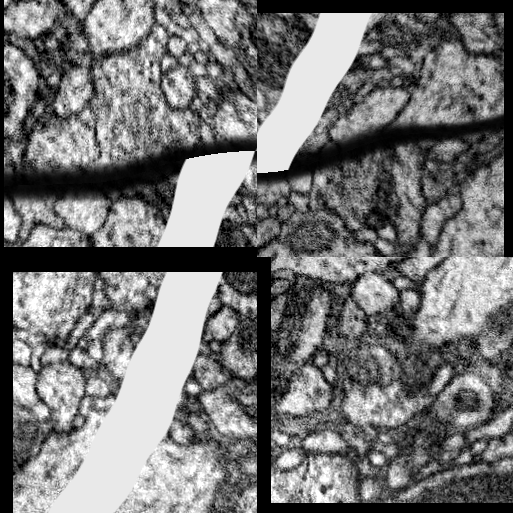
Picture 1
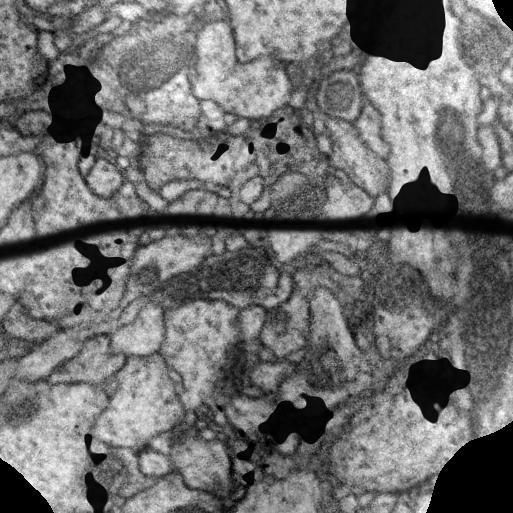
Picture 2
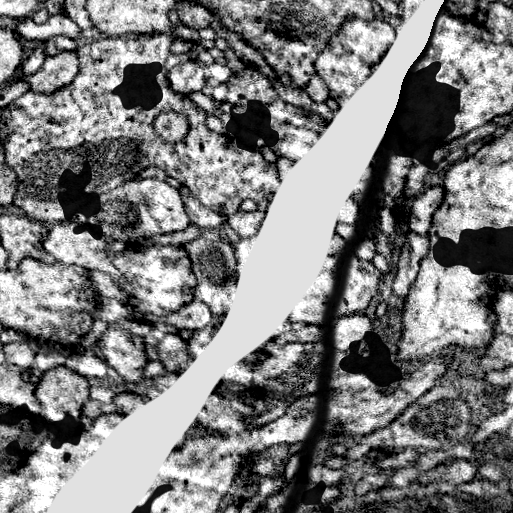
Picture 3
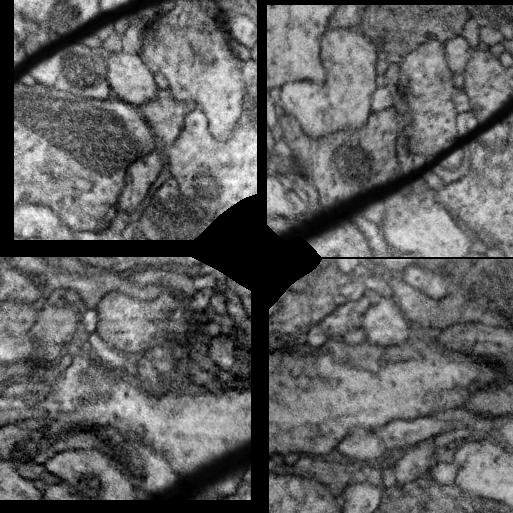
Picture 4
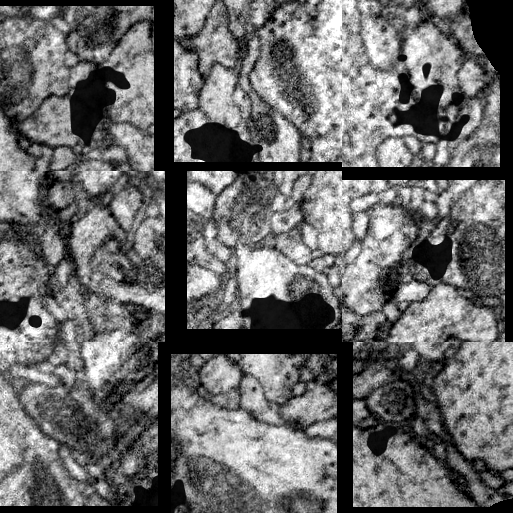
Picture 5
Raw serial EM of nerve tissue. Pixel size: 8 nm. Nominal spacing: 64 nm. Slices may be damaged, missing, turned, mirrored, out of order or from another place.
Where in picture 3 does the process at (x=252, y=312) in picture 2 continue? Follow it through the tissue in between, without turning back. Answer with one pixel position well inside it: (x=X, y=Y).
(x=195, y=317)

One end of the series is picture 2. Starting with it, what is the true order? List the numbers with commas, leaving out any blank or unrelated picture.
2, 5, 1, 3, 4

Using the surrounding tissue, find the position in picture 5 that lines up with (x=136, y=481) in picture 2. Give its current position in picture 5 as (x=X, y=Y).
(x=76, y=52)

